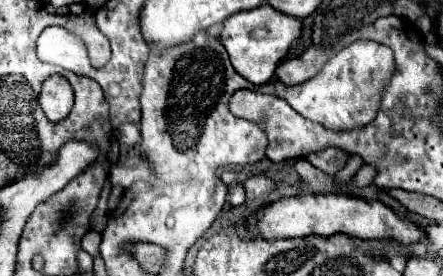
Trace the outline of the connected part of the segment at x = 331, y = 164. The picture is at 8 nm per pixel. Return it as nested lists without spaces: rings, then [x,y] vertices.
[[[326,147],[326,149],[320,149],[320,151],[316,151],[316,153],[310,153],[306,159],[308,159],[314,167],[318,167],[320,171],[324,171],[324,173],[328,173],[328,175],[334,175],[334,173],[338,173],[338,171],[346,165],[348,157],[350,157],[350,155],[348,155],[346,151],[342,151],[342,149]]]

